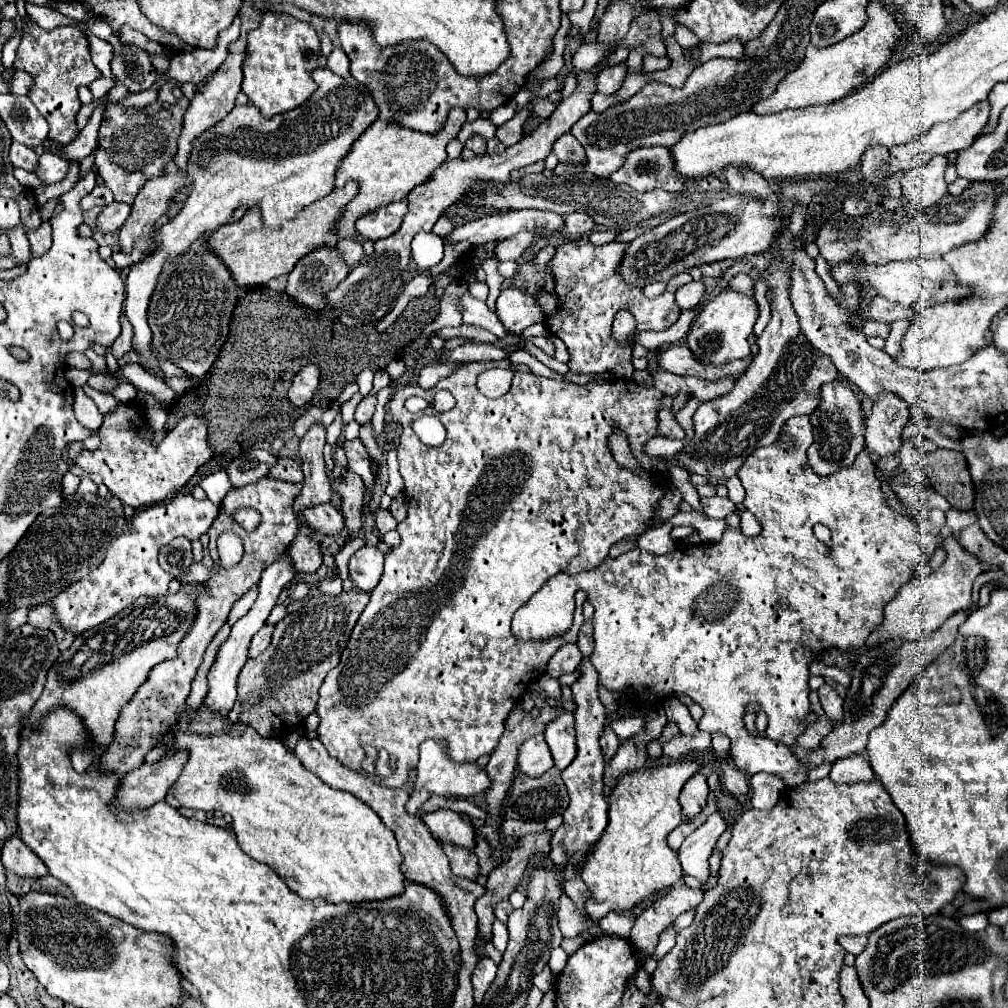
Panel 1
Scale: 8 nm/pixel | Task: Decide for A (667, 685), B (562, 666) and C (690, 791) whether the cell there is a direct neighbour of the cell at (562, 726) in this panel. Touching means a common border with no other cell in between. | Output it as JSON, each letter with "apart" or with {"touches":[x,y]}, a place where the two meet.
{"A":"apart","B":"apart","C":"apart"}

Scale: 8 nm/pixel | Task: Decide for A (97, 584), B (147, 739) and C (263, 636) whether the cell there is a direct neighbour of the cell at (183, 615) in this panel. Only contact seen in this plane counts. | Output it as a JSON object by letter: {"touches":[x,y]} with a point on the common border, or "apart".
{"A":{"touches":[120,611]},"B":{"touches":[152,669]},"C":"apart"}

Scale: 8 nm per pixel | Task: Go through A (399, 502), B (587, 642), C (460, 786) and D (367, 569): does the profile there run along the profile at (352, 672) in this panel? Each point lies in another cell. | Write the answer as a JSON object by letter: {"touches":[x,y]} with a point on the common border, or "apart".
{"A":{"touches":[407,507]},"B":{"touches":[579,632]},"C":{"touches":[445,749]},"D":{"touches":[381,574]}}

